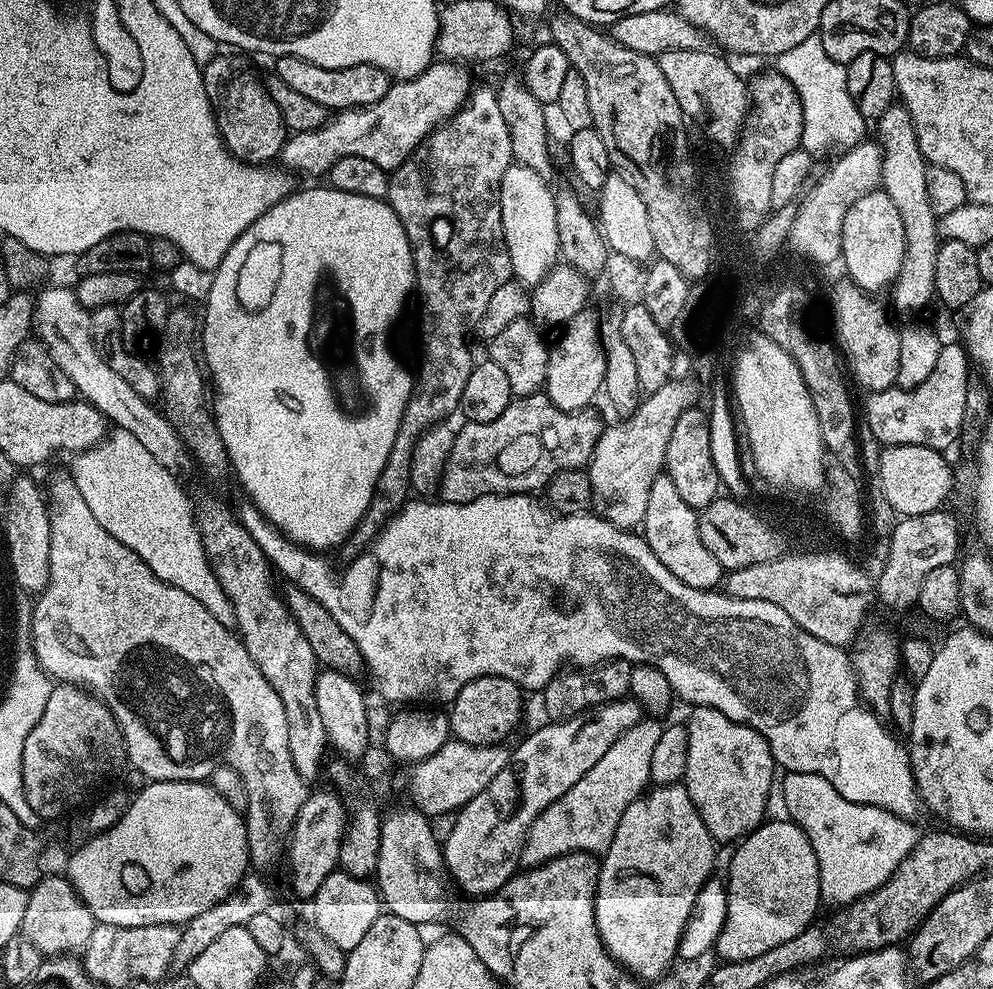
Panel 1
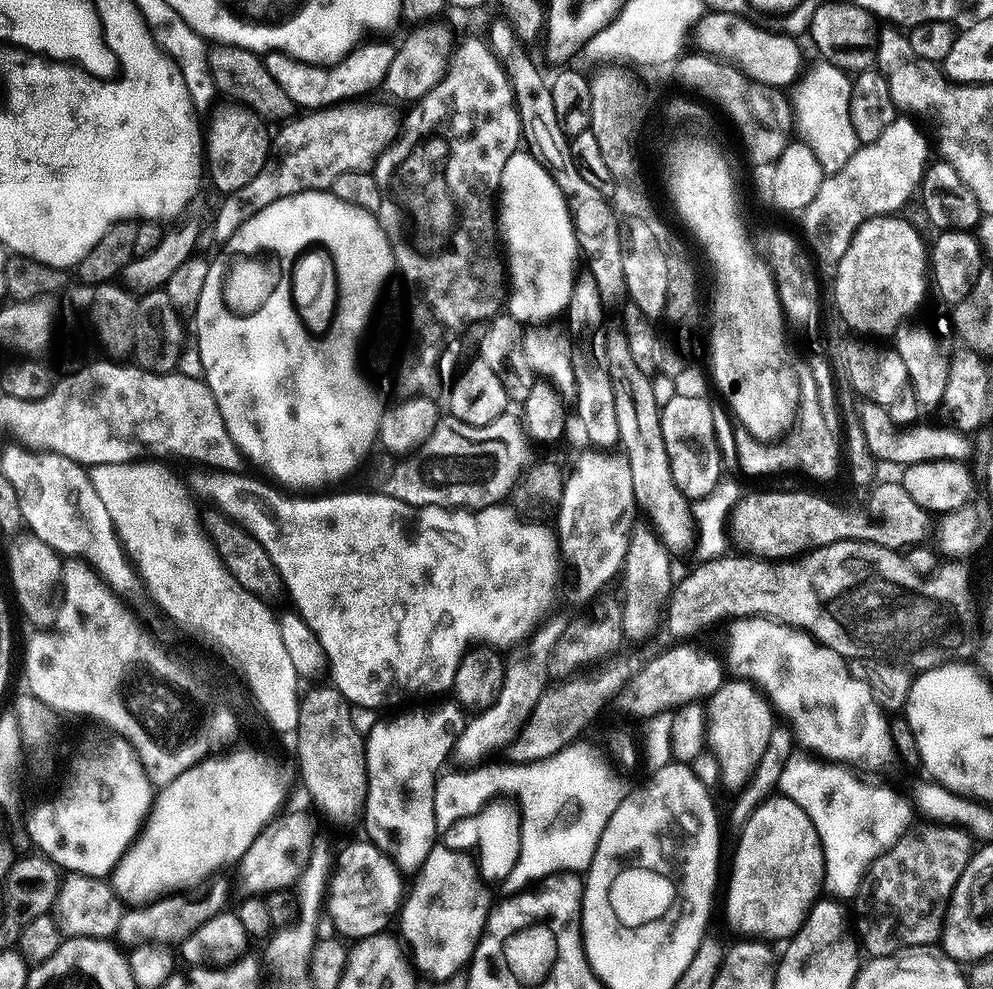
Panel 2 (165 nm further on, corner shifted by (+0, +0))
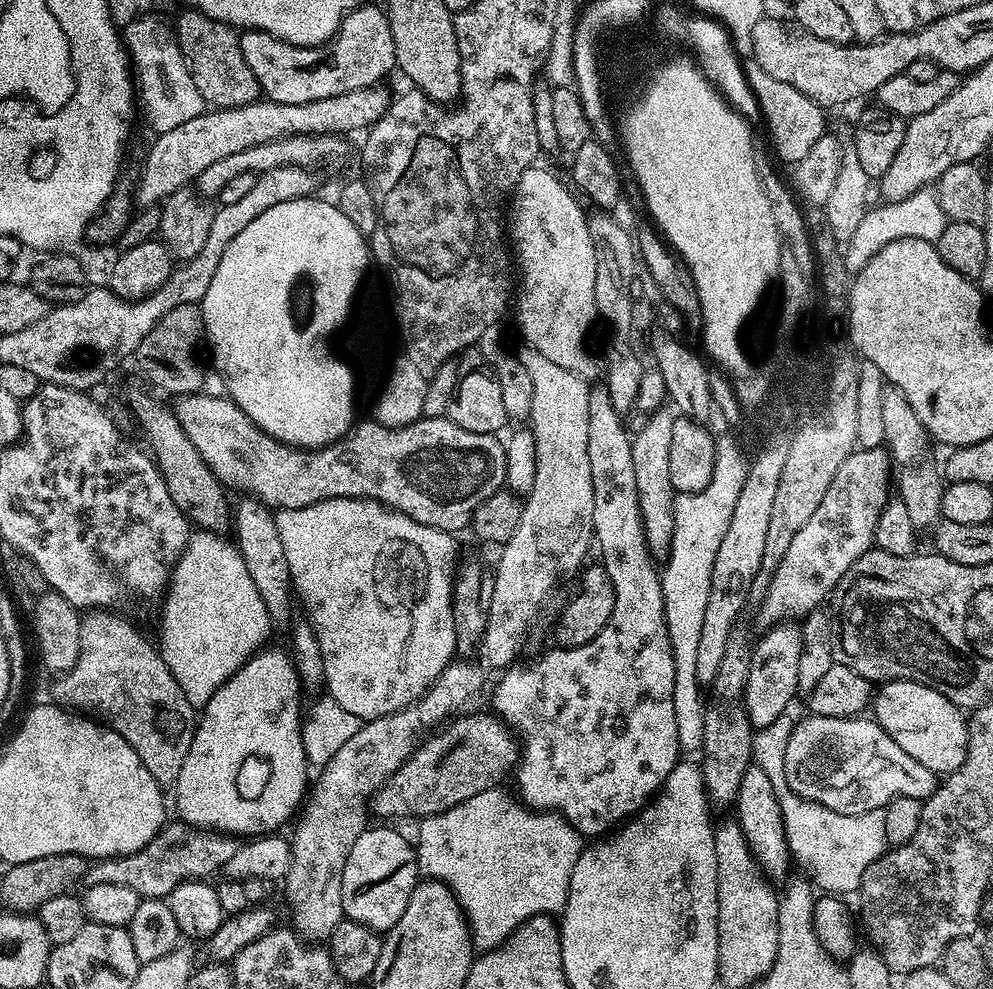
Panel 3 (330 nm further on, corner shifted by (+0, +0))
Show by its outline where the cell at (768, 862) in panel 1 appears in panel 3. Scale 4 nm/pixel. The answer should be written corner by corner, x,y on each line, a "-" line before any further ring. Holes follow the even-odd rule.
755,766
746,770
746,778
742,778
742,786
736,795
734,811
737,812
735,815
738,817
740,829
746,834
750,850
756,855
764,875
773,882
779,882
788,872
790,851
786,818
780,809
778,788
770,782
770,774
766,774
766,770

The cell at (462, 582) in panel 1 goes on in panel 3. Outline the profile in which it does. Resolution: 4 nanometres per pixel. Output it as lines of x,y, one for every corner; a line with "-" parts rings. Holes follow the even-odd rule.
334,498
323,500
301,508
282,508
275,513
278,538
282,540
282,550
286,550
286,562
290,566
292,586
295,595
304,603
306,619
312,624
317,634
318,646
321,647
322,662
325,663
325,678
327,695
338,702
345,710
350,710
362,722
367,722
394,714
414,703
423,696
425,690
447,670
453,663
456,651
456,631
454,630
454,614
452,613
452,586
454,569
457,567
456,539
450,532
443,532
430,526
422,526
422,522
414,522
406,514
379,504
376,500
355,500
354,498

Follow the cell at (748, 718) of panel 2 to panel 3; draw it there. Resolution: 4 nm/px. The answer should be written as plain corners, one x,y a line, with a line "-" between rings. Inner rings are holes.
781,622
769,627
760,641
755,641
750,662
750,678
746,678
744,705
753,729
770,726
789,711
788,703
797,695
799,656
803,650
801,629
792,622

